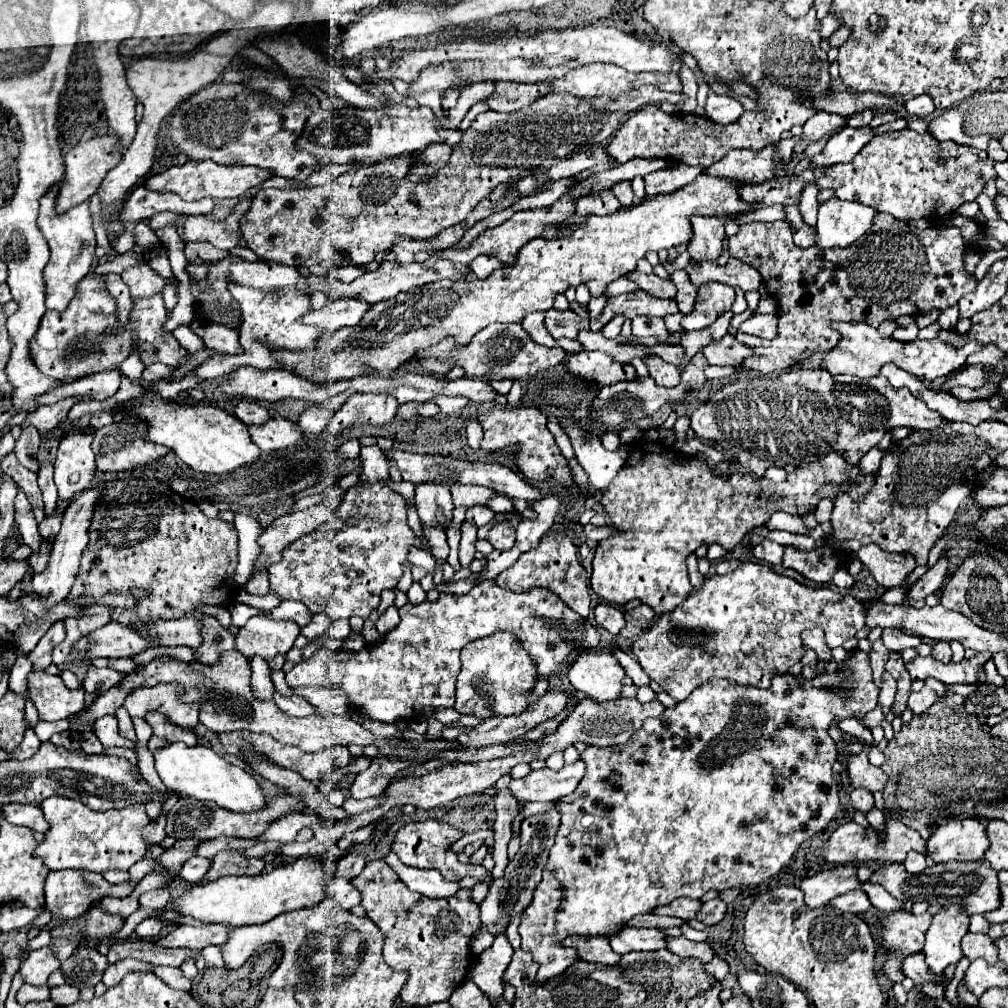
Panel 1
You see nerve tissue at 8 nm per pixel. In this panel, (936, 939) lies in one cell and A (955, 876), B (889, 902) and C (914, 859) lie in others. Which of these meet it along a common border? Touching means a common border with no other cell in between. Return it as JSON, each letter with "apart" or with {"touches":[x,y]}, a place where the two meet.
{"A":{"touches":[959,906]},"B":"apart","C":"apart"}

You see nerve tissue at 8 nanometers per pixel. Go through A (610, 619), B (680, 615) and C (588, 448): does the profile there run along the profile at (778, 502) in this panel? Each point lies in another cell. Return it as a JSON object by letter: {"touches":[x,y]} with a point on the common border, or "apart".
{"A":{"touches":[613,604]},"B":{"touches":[680,602]},"C":{"touches":[619,469]}}

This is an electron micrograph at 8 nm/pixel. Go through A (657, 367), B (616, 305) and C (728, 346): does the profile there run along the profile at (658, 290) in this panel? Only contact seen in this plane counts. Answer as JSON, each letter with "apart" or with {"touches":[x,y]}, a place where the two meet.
{"A":"apart","B":{"touches":[655,295]},"C":"apart"}

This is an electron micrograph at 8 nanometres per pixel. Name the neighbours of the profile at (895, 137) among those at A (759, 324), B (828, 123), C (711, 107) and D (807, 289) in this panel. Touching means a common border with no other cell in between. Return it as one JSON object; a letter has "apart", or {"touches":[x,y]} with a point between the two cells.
{"A":"apart","B":"apart","C":"apart","D":{"touches":[891,216]}}

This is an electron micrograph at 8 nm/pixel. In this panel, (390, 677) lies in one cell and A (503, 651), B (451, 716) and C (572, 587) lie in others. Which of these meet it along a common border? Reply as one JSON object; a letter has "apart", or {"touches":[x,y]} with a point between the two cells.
{"A":{"touches":[491,635]},"B":{"touches":[438,708]},"C":{"touches":[548,589]}}

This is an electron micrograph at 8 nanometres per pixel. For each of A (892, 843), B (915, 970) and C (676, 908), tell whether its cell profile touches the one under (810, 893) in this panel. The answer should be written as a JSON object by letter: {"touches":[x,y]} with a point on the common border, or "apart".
{"A":{"touches":[844,864]},"B":"apart","C":"apart"}

